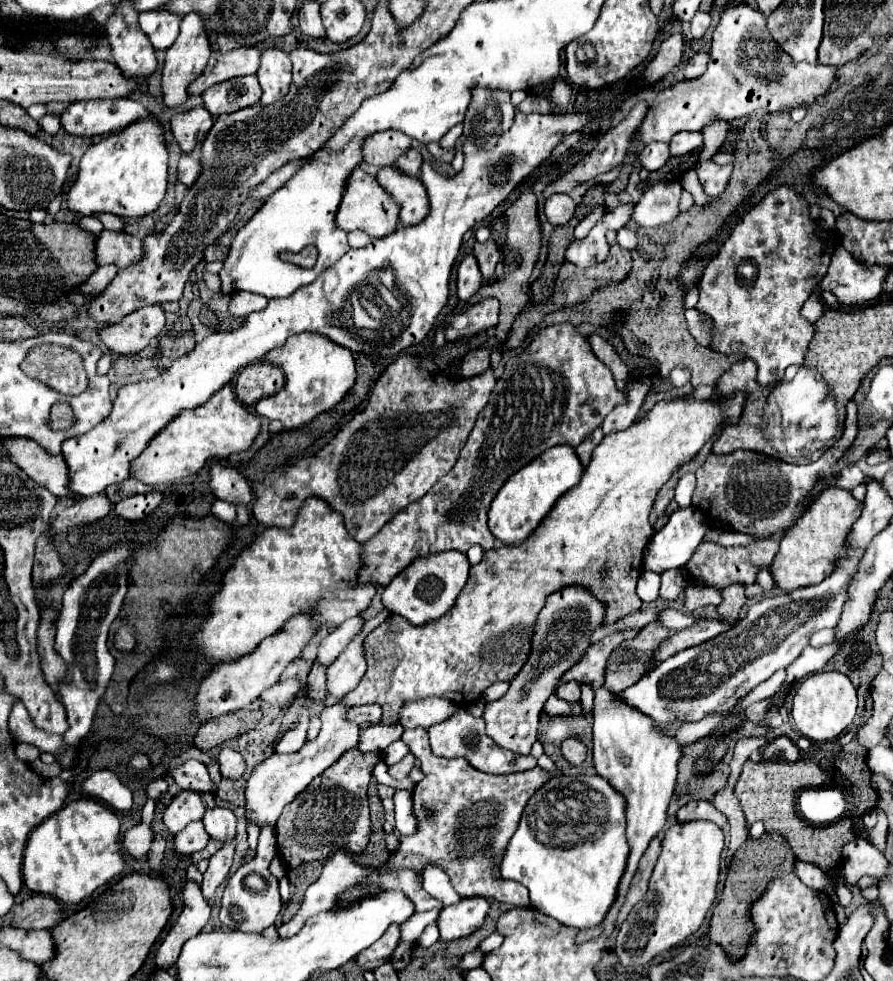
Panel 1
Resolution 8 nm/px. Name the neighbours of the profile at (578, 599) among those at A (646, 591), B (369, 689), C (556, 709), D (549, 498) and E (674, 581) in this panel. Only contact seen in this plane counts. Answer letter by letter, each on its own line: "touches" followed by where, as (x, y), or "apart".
A: apart
B: touches (543, 608)
C: touches (545, 702)
D: apart
E: apart

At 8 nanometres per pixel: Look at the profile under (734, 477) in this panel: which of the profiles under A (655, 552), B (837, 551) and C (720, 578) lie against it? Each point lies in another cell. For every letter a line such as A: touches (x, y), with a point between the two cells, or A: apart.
A: touches (702, 512)
B: touches (797, 520)
C: touches (764, 539)

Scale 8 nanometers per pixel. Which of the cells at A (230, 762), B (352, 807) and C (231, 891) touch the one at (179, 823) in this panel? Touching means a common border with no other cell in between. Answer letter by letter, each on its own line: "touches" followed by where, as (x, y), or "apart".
A: apart
B: apart
C: apart

